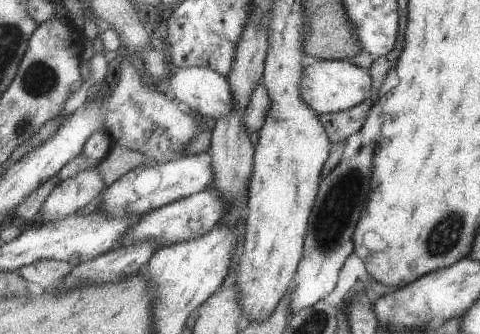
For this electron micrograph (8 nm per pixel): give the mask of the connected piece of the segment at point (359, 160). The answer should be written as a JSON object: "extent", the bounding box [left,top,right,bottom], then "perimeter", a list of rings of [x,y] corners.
{"extent":[292,144,378,318],"perimeter":[[[378,144],[365,146],[354,158],[343,161],[326,177],[321,186],[318,208],[314,208],[310,236],[306,242],[306,260],[299,268],[293,290],[292,318],[330,296],[339,285],[342,269],[357,252],[355,236],[365,206],[372,192],[372,174]]]}

